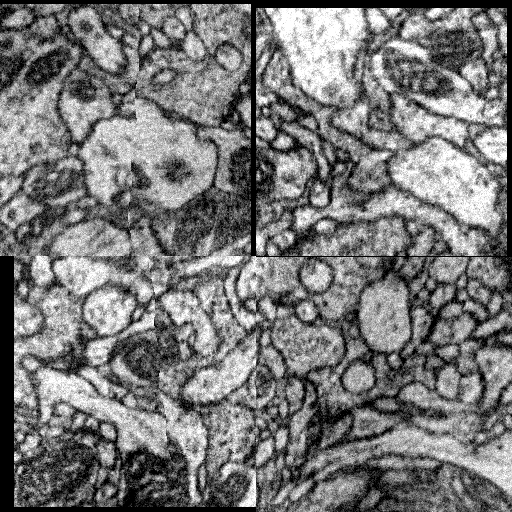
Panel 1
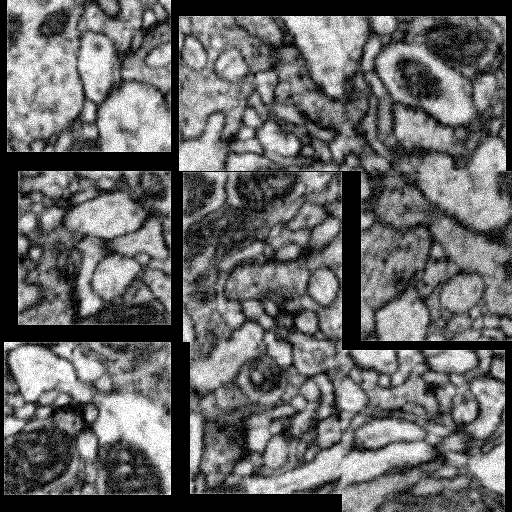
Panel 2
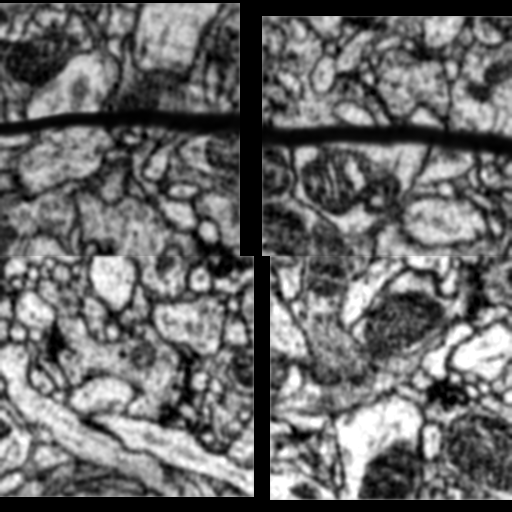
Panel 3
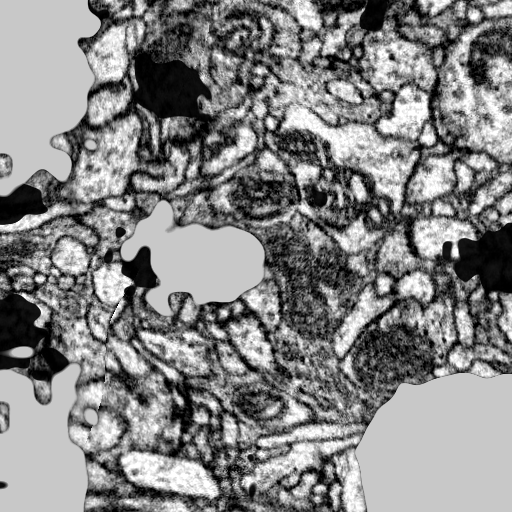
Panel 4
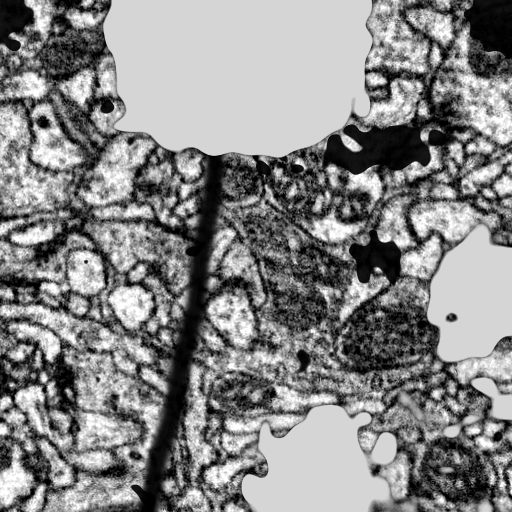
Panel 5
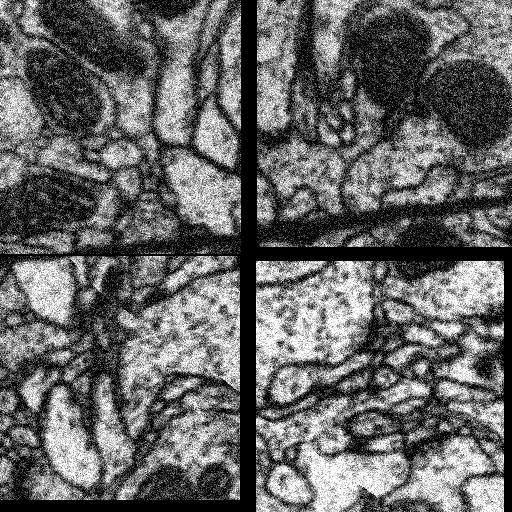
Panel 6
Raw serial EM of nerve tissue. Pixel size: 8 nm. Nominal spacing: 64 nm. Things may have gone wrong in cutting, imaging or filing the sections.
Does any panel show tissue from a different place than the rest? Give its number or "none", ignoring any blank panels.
6

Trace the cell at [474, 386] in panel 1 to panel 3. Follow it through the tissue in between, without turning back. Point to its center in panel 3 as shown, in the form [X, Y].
[42, 382]

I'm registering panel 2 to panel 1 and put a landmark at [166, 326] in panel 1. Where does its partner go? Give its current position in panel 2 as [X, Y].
[161, 315]

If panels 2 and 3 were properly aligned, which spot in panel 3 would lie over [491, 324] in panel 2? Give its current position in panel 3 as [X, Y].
[32, 279]

